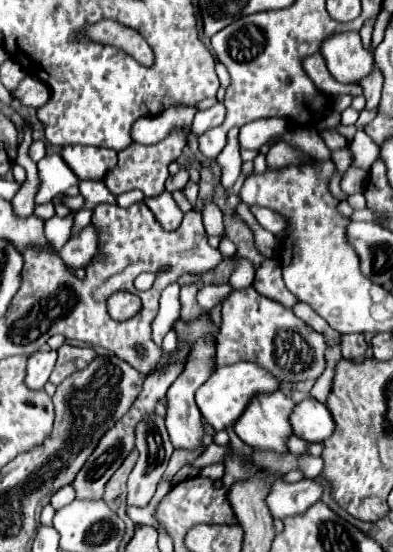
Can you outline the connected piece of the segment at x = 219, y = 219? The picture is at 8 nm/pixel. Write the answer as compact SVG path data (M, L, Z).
M209 202L205 205L202 215L203 223L208 236L223 235L223 213L214 202Z

